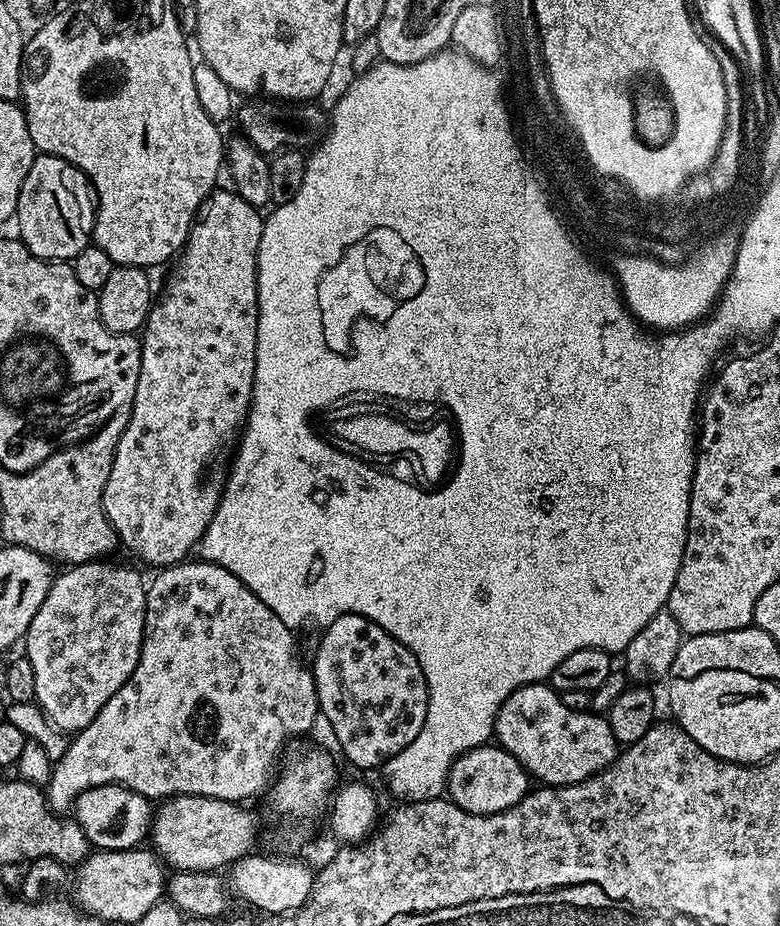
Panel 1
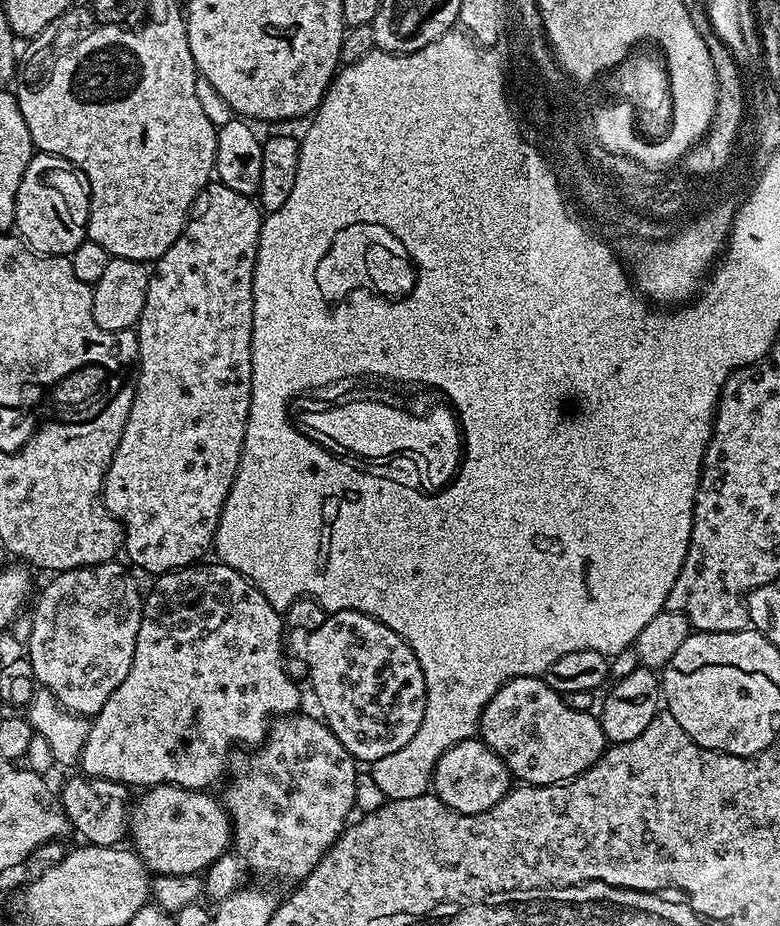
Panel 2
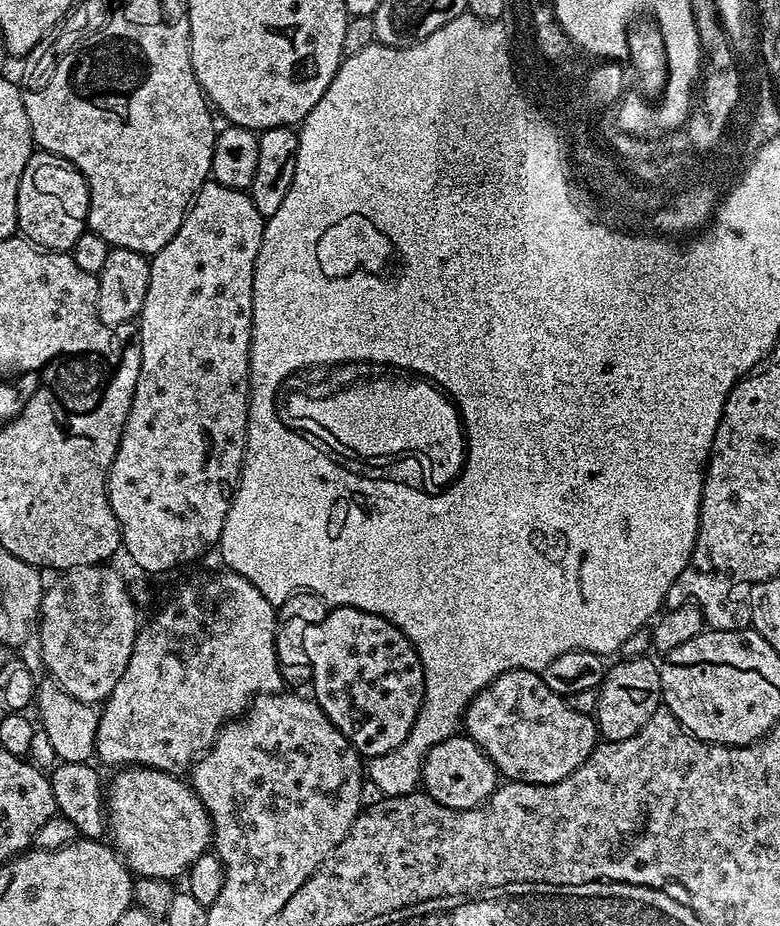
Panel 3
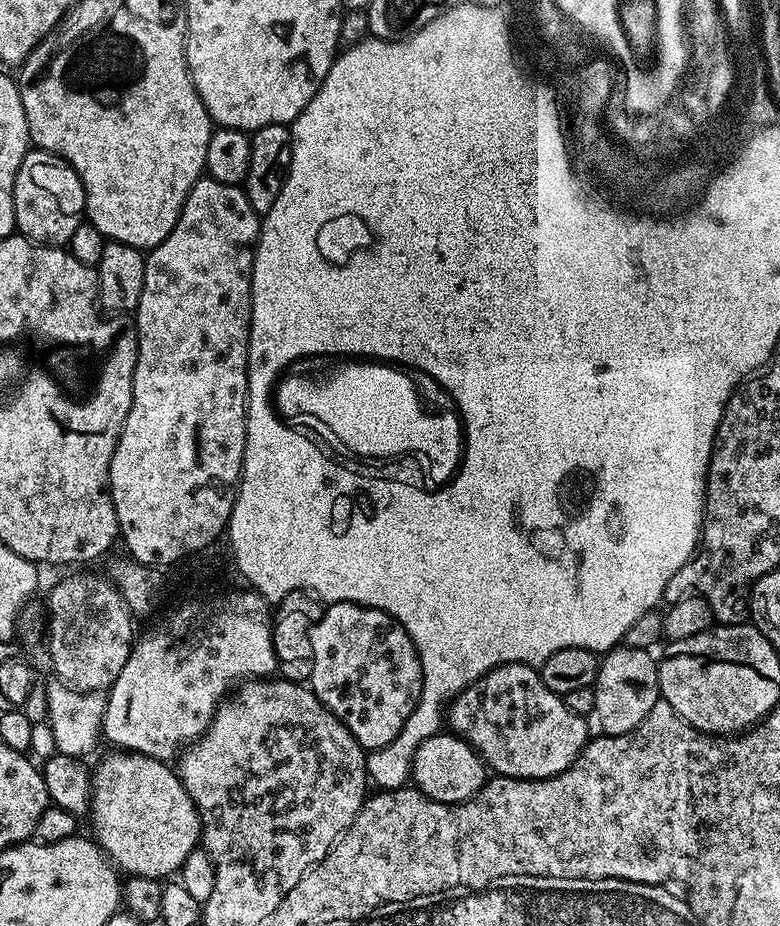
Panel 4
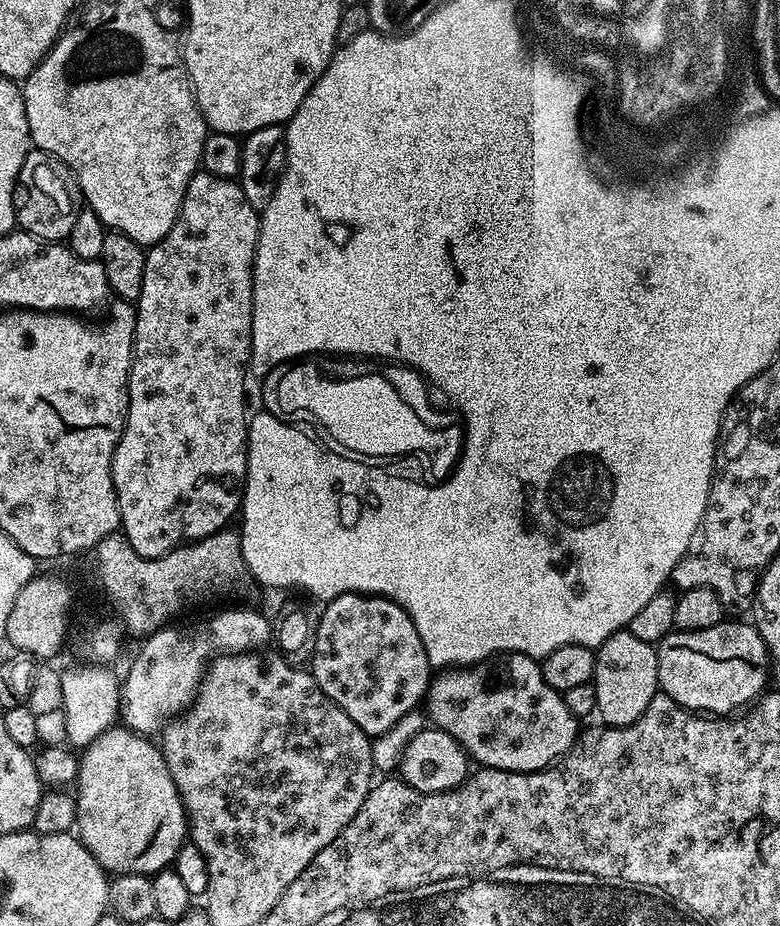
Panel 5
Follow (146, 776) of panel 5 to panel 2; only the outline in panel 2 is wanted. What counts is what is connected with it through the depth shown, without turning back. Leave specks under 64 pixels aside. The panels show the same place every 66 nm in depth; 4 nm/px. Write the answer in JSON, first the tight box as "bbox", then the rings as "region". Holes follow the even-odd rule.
{"bbox":[130,784,232,876],"region":[[[156,784],[152,788],[143,789],[139,793],[141,796],[135,797],[134,803],[130,808],[130,840],[132,838],[131,847],[134,849],[140,861],[147,866],[149,873],[152,874],[182,874],[183,876],[194,876],[203,873],[204,869],[213,864],[218,857],[225,855],[229,851],[232,843],[232,822],[228,818],[227,812],[224,810],[224,805],[219,799],[216,800],[204,790],[197,790],[195,788],[179,788],[173,784]]]}

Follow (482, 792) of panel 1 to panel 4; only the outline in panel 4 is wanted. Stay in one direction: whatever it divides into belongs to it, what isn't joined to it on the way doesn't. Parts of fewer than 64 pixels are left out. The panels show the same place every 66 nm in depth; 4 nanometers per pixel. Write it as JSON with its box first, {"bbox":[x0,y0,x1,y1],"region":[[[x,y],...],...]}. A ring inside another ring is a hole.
{"bbox":[411,730,486,805],"region":[[[448,730],[426,738],[412,758],[411,783],[422,794],[442,804],[458,805],[467,801],[486,779],[486,765],[466,741]]]}

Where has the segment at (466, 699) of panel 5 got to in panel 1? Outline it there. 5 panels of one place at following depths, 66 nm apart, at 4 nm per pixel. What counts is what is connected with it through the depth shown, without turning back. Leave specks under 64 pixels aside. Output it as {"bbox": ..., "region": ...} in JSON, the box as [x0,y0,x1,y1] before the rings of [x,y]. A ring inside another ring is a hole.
{"bbox":[494,682,618,786],"region":[[[544,682],[522,686],[502,702],[496,715],[494,740],[499,747],[518,758],[529,777],[536,779],[537,776],[544,786],[582,782],[606,770],[618,755],[614,730],[610,730],[603,715],[562,706],[560,693]]]}

